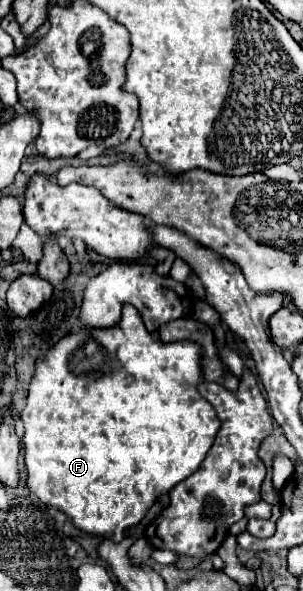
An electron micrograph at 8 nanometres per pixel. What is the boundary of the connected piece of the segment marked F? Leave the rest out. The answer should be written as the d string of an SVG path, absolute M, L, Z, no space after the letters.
M125 303L121 311L121 323L117 327L107 329L81 327L73 335L65 335L65 339L59 339L49 349L49 355L45 355L41 363L37 363L33 379L29 383L27 405L21 413L21 421L25 425L23 443L25 443L25 469L29 489L43 503L57 507L65 515L71 515L71 521L77 529L105 539L121 541L131 525L141 523L141 519L147 515L147 511L151 509L151 505L157 501L159 495L167 493L173 485L177 485L179 481L183 481L185 477L189 477L199 469L207 451L213 445L213 439L221 423L213 411L213 405L209 405L209 401L199 395L197 391L199 381L201 381L201 347L197 347L197 343L161 343L159 339L153 339L153 335L143 327L141 315L137 315L137 309L129 307L129 303Z

